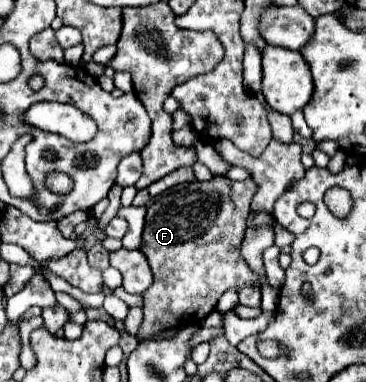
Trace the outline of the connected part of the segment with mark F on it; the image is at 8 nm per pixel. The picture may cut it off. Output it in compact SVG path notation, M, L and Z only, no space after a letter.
M214 177L210 183L200 183L200 181L192 181L188 185L184 185L182 189L170 189L166 191L164 195L160 195L156 201L152 201L148 205L148 213L146 213L146 225L144 225L144 233L142 233L142 245L140 245L140 251L146 255L148 263L150 263L150 269L154 273L154 283L148 287L148 291L142 295L144 297L144 323L140 325L140 331L138 337L140 341L144 339L150 339L152 335L158 335L162 331L168 331L168 329L180 329L182 325L194 325L194 321L202 321L210 311L216 309L216 303L220 299L220 295L226 291L226 289L232 289L232 287L264 287L268 285L268 279L266 275L258 275L256 271L252 271L248 267L248 263L242 259L240 255L240 247L242 247L242 239L244 239L244 231L246 231L246 223L244 219L248 217L248 211L250 211L250 201L252 201L252 193L246 193L246 185L242 185L242 181L228 181L226 177Z

